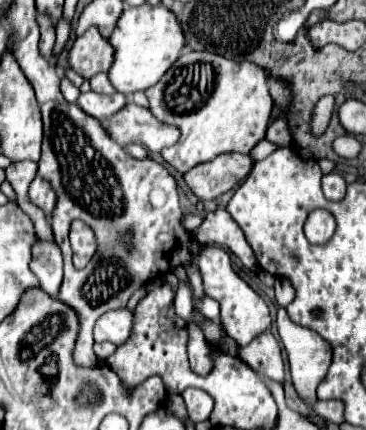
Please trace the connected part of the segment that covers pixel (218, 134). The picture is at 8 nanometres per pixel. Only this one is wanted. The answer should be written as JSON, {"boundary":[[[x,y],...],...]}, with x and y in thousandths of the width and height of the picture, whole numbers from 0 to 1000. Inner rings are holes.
{"boundary":[[[514,119],[454,165],[432,198],[399,212],[410,235],[410,258],[443,286],[481,291],[492,300],[492,323],[475,342],[443,351],[443,365],[492,402],[508,402],[541,379],[579,374],[601,356],[683,356],[699,333],[727,319],[727,295],[743,263],[743,230],[727,198],[727,165],[678,142],[628,142],[607,128],[574,119]]]}

